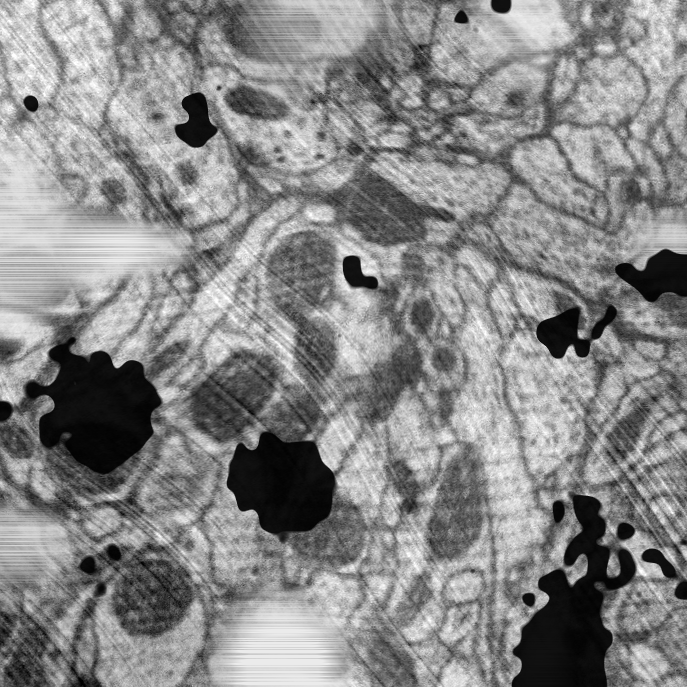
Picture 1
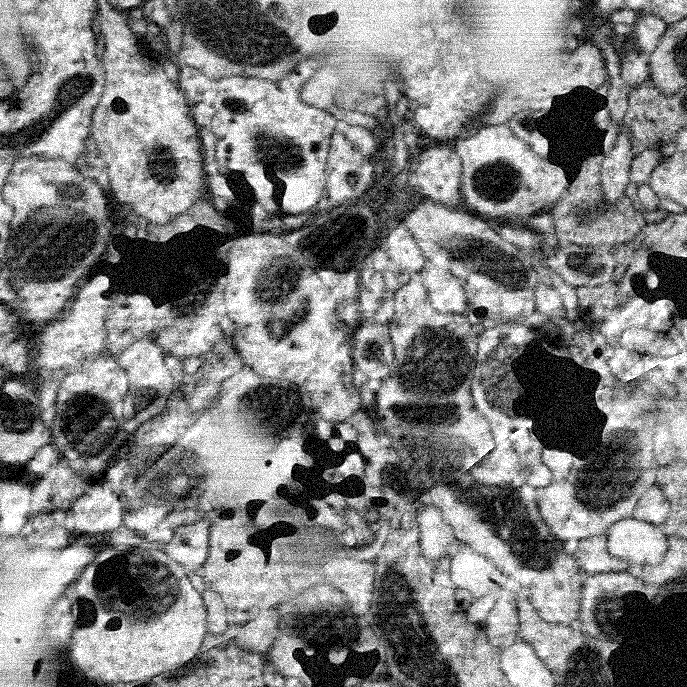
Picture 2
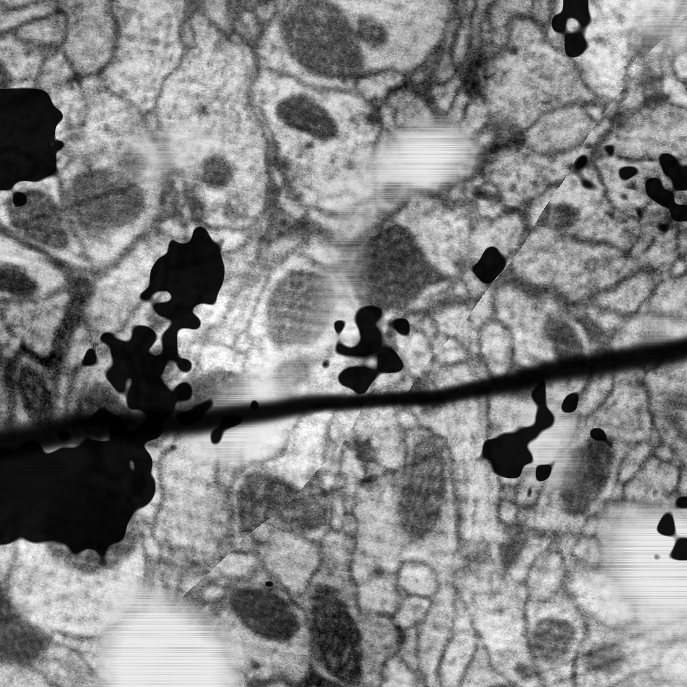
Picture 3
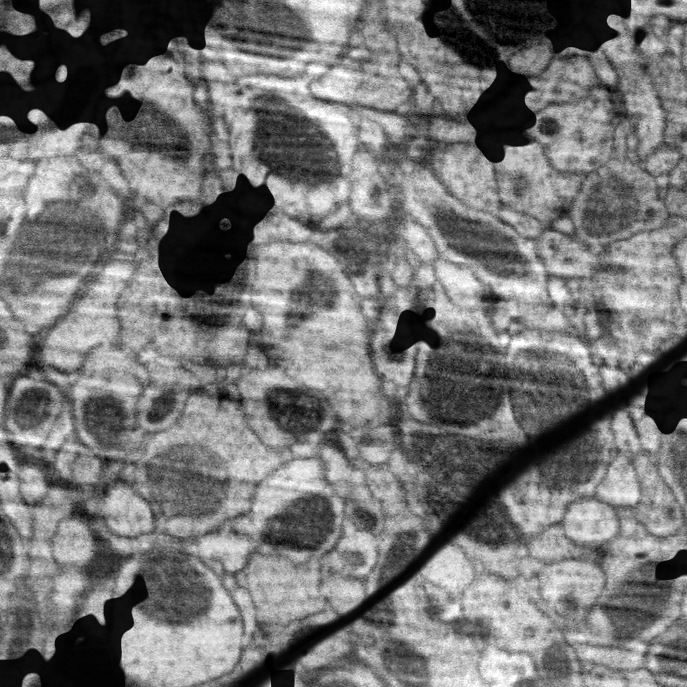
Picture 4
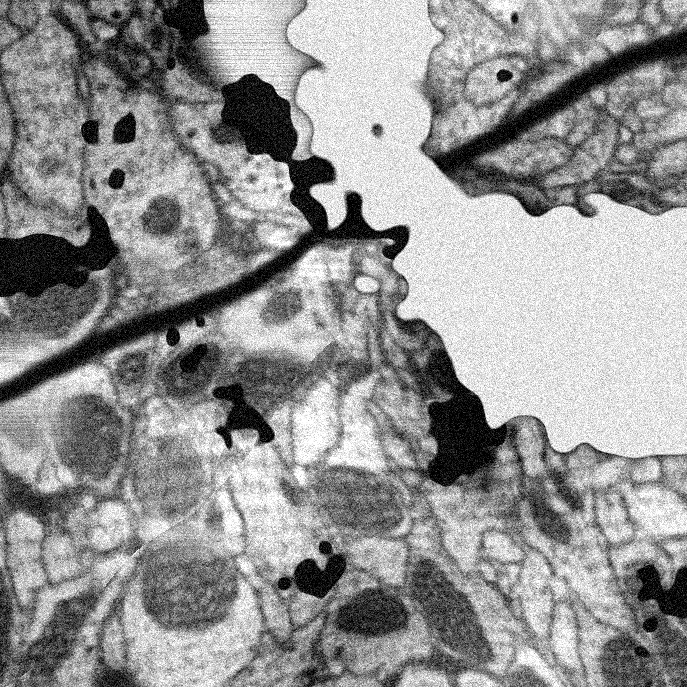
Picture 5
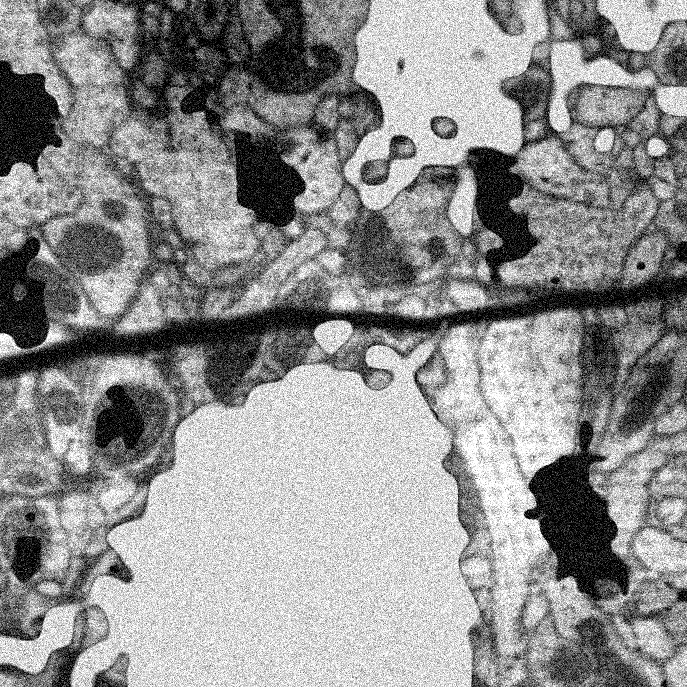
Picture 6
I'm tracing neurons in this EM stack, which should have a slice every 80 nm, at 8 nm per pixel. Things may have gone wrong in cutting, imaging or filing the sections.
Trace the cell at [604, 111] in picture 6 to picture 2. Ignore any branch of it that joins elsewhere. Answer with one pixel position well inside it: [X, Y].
[551, 80]

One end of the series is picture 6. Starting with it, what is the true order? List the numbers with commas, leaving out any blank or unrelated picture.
6, 1, 3, 5, 2, 4

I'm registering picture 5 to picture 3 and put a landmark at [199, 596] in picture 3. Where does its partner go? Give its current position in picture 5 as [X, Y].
[309, 634]

